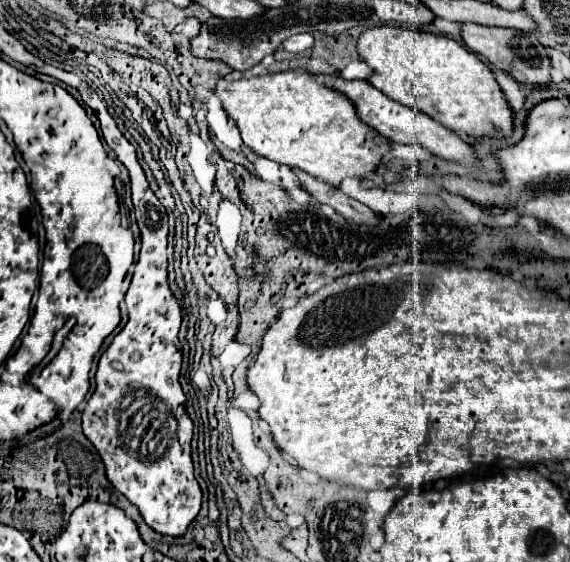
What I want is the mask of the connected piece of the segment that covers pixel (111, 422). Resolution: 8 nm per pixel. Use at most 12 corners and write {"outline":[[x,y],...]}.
{"outline":[[76,75],[126,165],[142,249],[128,323],[82,431],[156,533],[202,507],[180,387],[168,215],[136,149]]}

